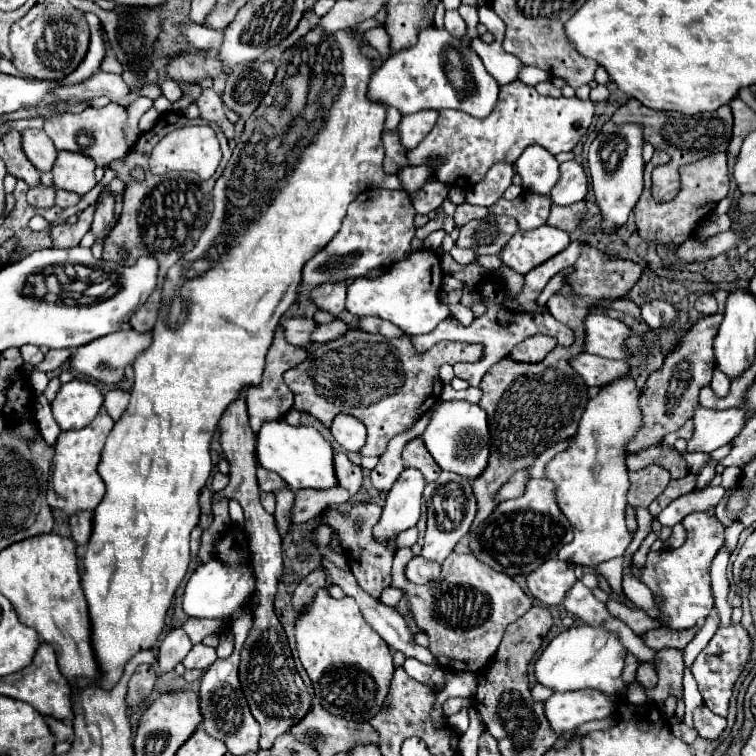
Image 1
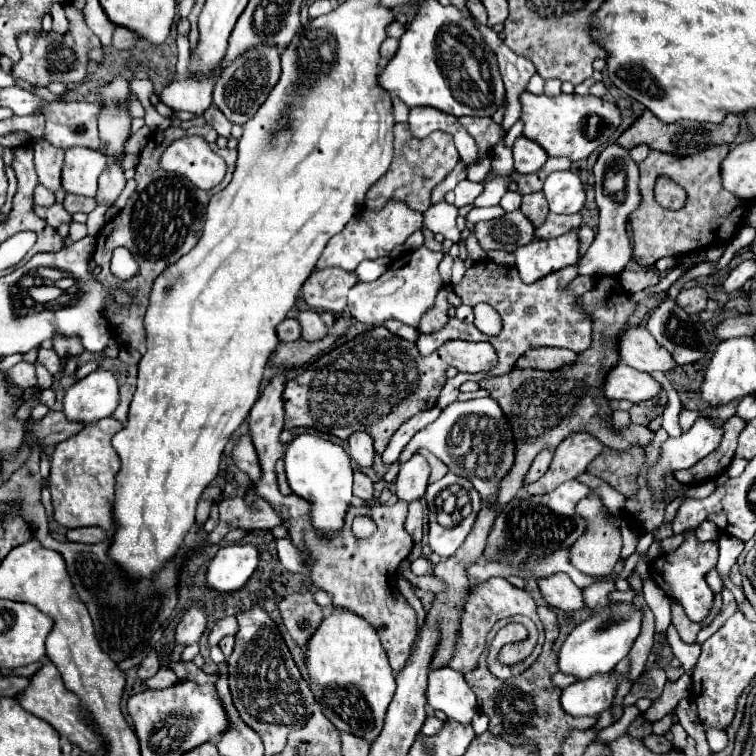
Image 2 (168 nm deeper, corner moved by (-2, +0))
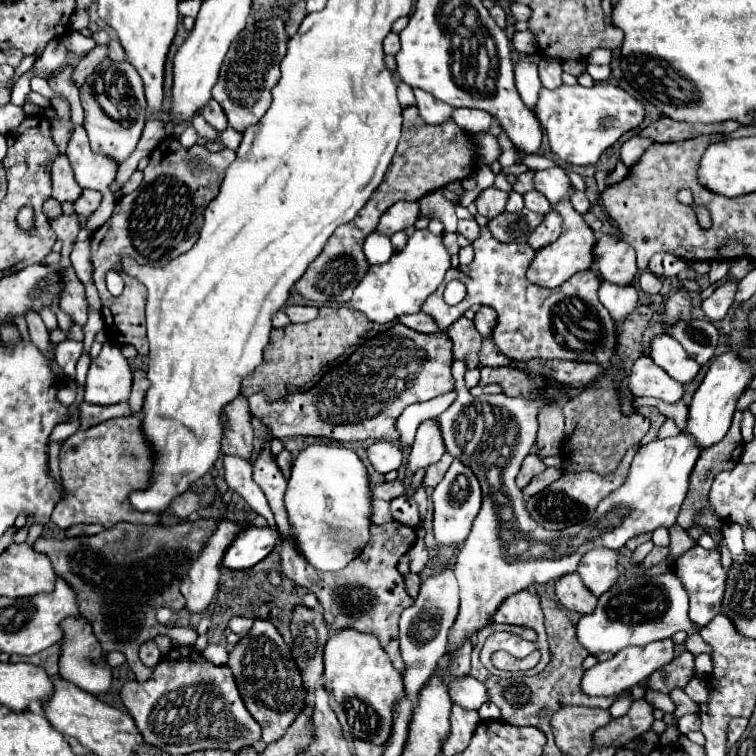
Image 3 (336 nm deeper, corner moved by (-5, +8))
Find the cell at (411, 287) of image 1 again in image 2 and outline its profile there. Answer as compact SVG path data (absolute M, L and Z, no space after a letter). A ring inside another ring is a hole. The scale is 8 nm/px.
M426 247L408 251L392 261L388 271L372 283L356 283L348 293L348 313L366 325L382 325L386 319L398 319L410 327L418 327L426 311L436 303L438 291L444 287L438 275L438 263L442 261L440 251L430 251Z

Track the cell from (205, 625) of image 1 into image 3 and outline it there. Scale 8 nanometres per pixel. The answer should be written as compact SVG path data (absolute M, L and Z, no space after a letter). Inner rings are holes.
M255 619L249 635L243 637L229 653L227 665L235 675L245 707L263 729L263 741L273 743L281 739L287 731L287 725L295 721L295 713L299 713L303 705L303 687L297 673L299 669L295 661L291 661L289 647L285 645L279 631L269 621Z

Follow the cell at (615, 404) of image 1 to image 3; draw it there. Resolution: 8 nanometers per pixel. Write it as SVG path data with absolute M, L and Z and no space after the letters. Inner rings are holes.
M595 549L583 557L577 569L583 585L595 595L601 597L607 589L611 589L617 579L617 551L611 549Z

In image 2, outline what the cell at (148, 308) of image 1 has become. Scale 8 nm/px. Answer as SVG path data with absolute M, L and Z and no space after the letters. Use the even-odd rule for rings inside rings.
M168 127L164 131L152 131L150 133L148 143L142 149L138 165L136 165L136 175L134 175L134 179L138 183L136 193L128 199L128 203L120 211L120 215L114 217L110 223L106 223L104 229L96 237L96 265L100 267L98 279L108 287L124 287L128 291L136 291L136 299L128 309L110 309L108 311L108 321L112 325L112 331L122 339L124 347L134 347L140 353L146 353L146 329L144 329L142 321L144 321L144 313L146 313L146 307L148 307L148 301L150 301L150 291L152 291L154 279L168 265L176 263L182 255L186 255L198 243L200 233L202 233L198 227L204 221L204 209L206 209L210 197L216 191L226 187L226 183L232 177L234 163L236 163L236 149L228 149L228 147L218 149L216 147L216 153L220 157L224 157L228 171L226 171L226 177L222 179L222 183L216 185L212 191L202 191L202 189L194 187L190 179L176 175L176 173L162 171L158 167L160 153L172 141L176 141L178 137L184 137L184 135L190 135L190 133L198 133L196 127L190 127L190 129ZM116 247L130 249L130 253L134 255L134 259L138 261L138 267L140 267L138 273L132 279L126 279L126 285L120 285L124 281L120 281L120 279L116 281L116 277L110 271L110 257L112 257L112 251Z

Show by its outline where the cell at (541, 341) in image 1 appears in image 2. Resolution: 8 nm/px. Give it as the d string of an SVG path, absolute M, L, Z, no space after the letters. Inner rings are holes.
M536 347L524 353L518 361L516 367L526 367L526 369L542 369L542 371L552 371L560 369L560 365L568 365L576 361L576 355L570 349L564 347Z

